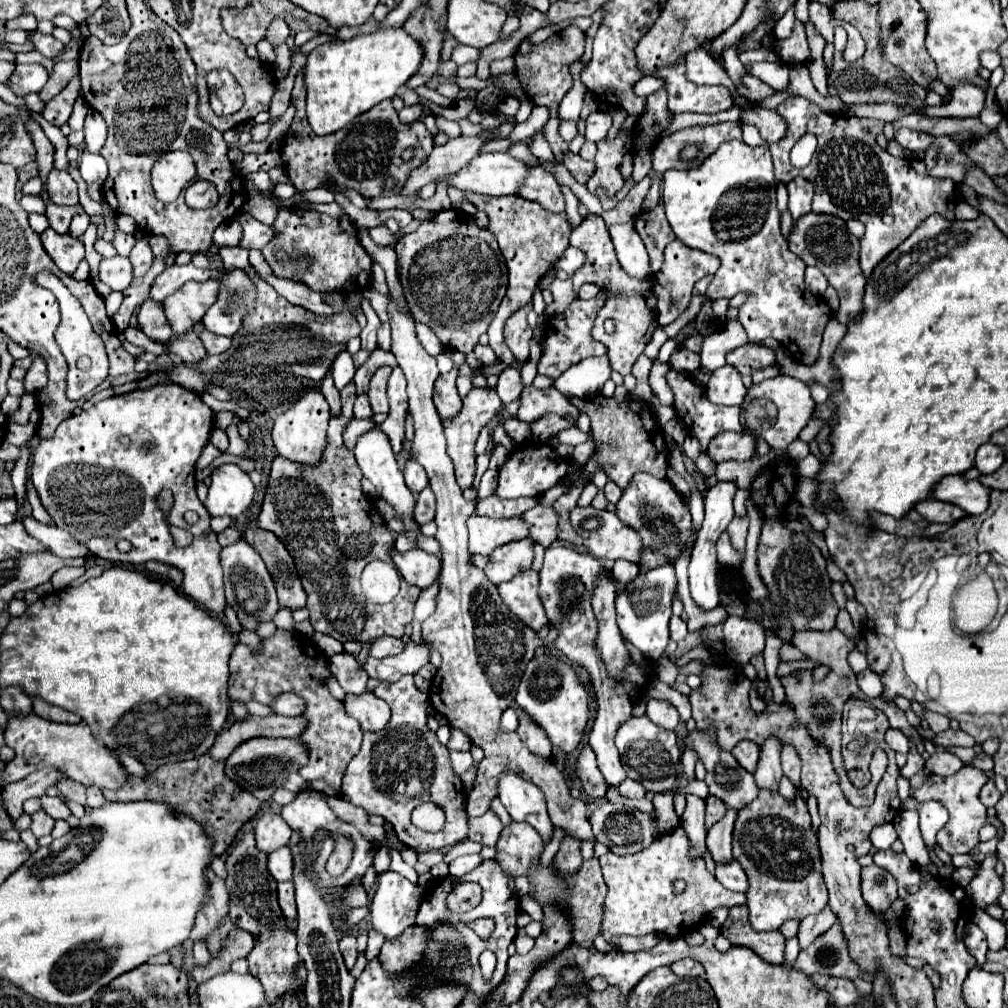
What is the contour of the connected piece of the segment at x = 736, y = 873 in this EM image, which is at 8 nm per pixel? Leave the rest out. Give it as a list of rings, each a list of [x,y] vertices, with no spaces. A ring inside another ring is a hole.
[[[732,861],[728,865],[718,865],[716,867],[716,879],[730,891],[740,891],[740,893],[748,891],[746,873],[740,867],[740,863],[736,863],[736,861]]]

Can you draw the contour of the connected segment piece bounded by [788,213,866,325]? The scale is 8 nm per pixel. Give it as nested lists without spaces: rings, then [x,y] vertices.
[[[808,213],[794,221],[794,227],[788,237],[788,247],[792,253],[796,253],[806,265],[818,267],[828,283],[838,291],[840,295],[840,309],[838,319],[840,323],[848,325],[854,315],[862,311],[862,297],[864,297],[864,285],[866,277],[860,271],[860,239],[856,239],[848,229],[846,223],[836,215],[824,215],[824,213]]]

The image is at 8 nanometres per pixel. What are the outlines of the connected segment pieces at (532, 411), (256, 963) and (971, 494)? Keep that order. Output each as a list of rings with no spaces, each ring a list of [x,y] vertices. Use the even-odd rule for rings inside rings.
[[[534,385],[524,387],[520,399],[522,401],[520,401],[520,409],[518,409],[516,417],[526,423],[540,419],[548,411],[558,413],[562,417],[566,413],[578,417],[578,409],[570,401],[566,401],[566,397],[560,391],[556,391],[554,387],[550,387],[550,389],[536,389]]]
[[[246,831],[242,839],[236,839],[226,853],[226,889],[230,893],[230,919],[236,927],[250,931],[258,937],[256,947],[248,955],[250,973],[260,979],[264,985],[268,1001],[274,997],[282,997],[288,991],[296,991],[294,969],[298,967],[298,953],[296,953],[296,935],[292,929],[286,927],[286,919],[278,907],[276,899],[276,881],[268,875],[266,869],[266,855],[256,849],[254,831]]]
[[[962,475],[944,477],[936,489],[932,491],[932,497],[940,501],[954,503],[962,507],[968,515],[980,515],[990,505],[990,487],[982,485],[978,479],[966,479]]]

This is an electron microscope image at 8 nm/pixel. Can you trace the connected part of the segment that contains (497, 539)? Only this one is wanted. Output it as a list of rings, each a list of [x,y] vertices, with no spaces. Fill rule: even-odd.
[[[472,515],[468,519],[468,531],[470,531],[470,551],[486,557],[500,545],[528,537],[528,525],[520,517],[492,519]]]

